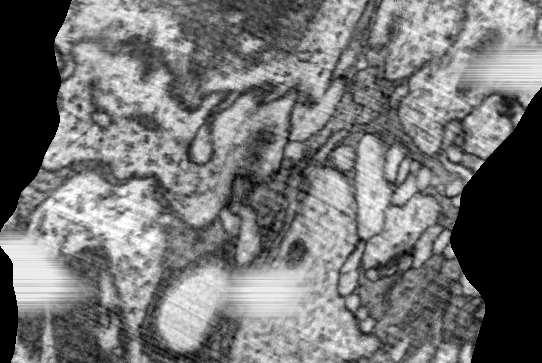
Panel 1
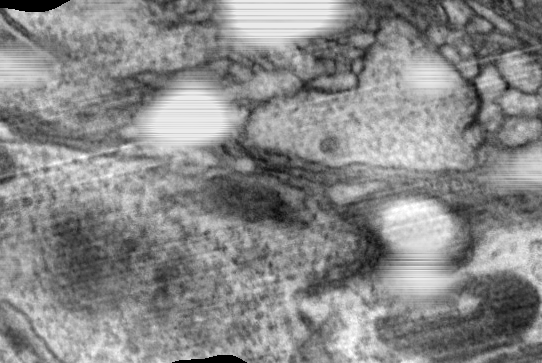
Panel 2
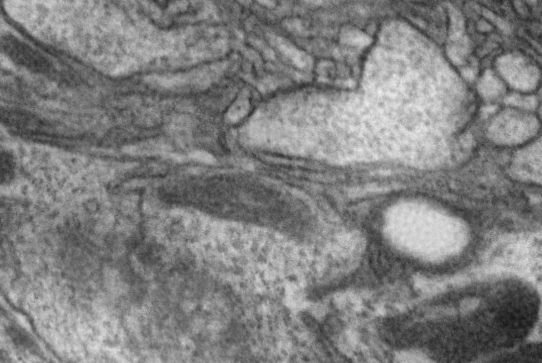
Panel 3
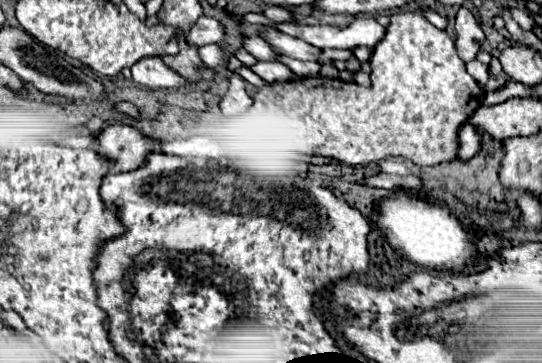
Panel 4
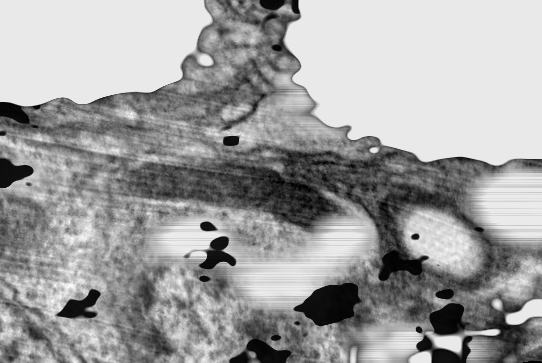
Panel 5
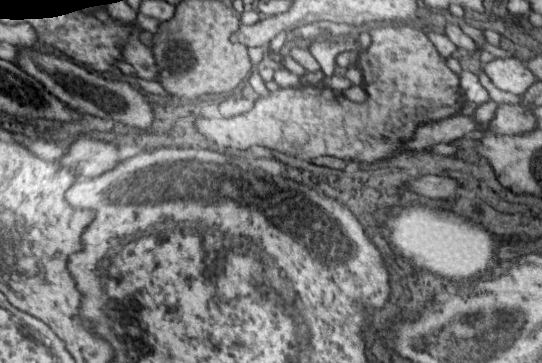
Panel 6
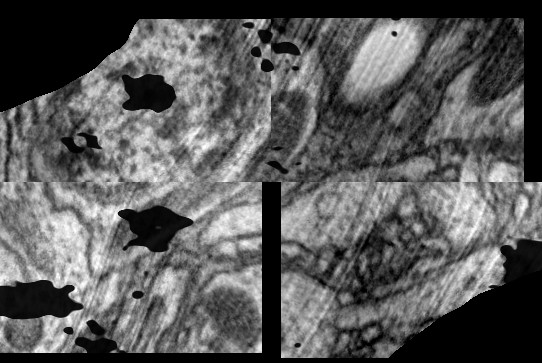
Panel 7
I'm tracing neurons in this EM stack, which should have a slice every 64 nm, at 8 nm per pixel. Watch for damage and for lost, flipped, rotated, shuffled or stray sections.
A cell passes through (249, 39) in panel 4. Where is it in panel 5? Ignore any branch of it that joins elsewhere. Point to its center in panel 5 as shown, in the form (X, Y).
(286, 62)

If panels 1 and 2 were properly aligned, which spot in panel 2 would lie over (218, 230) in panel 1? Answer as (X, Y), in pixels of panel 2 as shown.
(332, 226)

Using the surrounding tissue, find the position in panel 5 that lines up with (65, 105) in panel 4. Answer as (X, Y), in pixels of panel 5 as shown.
(61, 103)

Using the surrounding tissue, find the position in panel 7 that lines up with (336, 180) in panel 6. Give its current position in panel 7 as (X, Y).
(316, 167)

